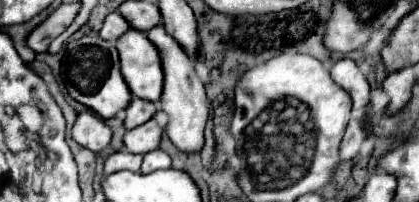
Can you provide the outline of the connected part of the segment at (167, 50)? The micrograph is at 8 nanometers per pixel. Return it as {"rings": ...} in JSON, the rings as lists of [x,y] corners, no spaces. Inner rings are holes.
{"rings":[[[163,23],[155,25],[155,29],[149,29],[147,39],[159,49],[161,67],[165,73],[163,95],[159,99],[159,107],[169,115],[169,123],[167,123],[165,131],[177,149],[181,149],[185,153],[197,153],[203,147],[203,131],[205,131],[205,123],[209,117],[209,105],[207,105],[205,87],[195,73],[195,63],[187,55],[187,51],[173,37],[167,35]]]}

